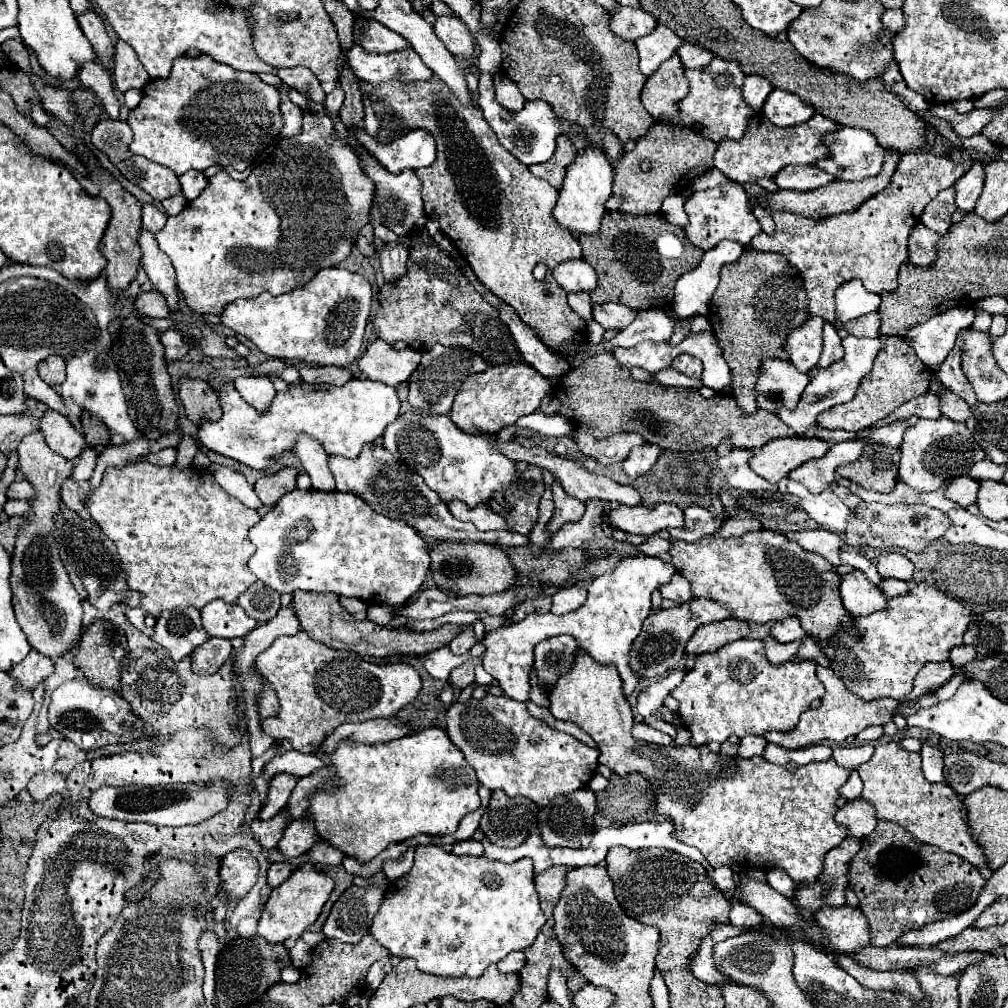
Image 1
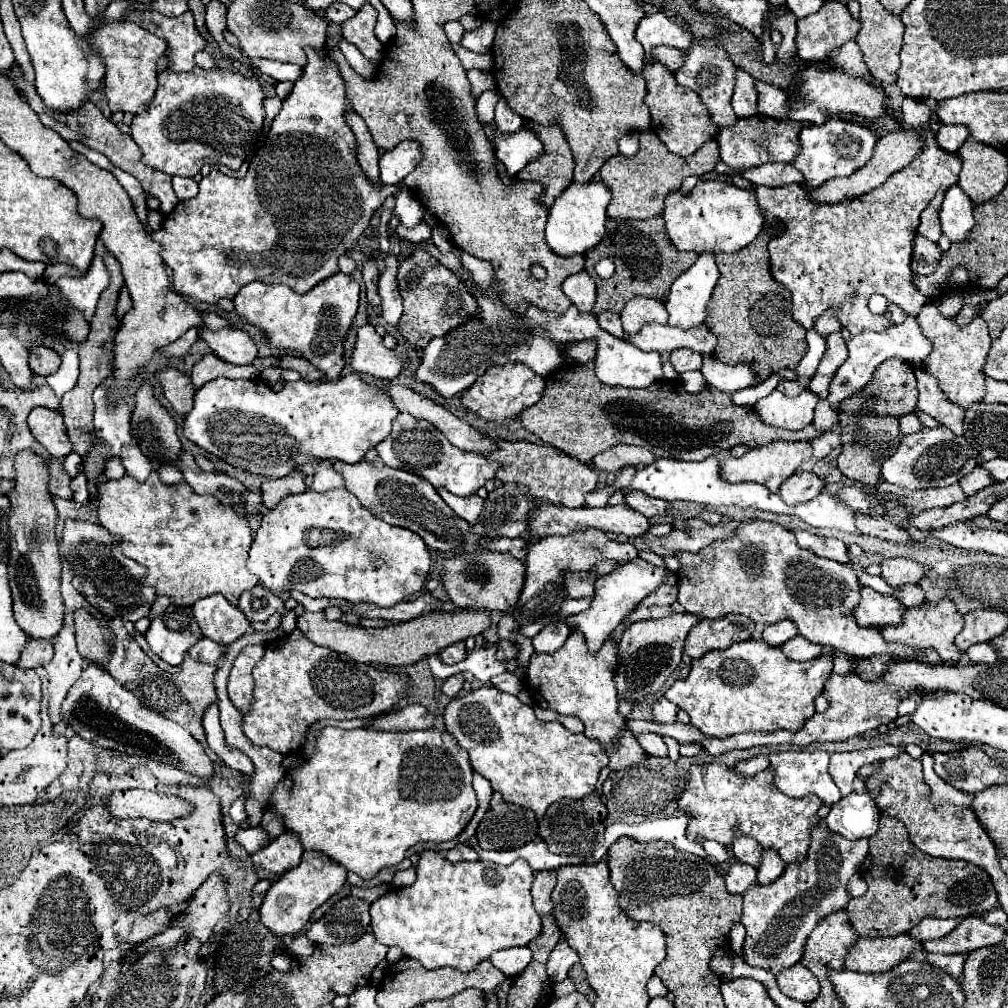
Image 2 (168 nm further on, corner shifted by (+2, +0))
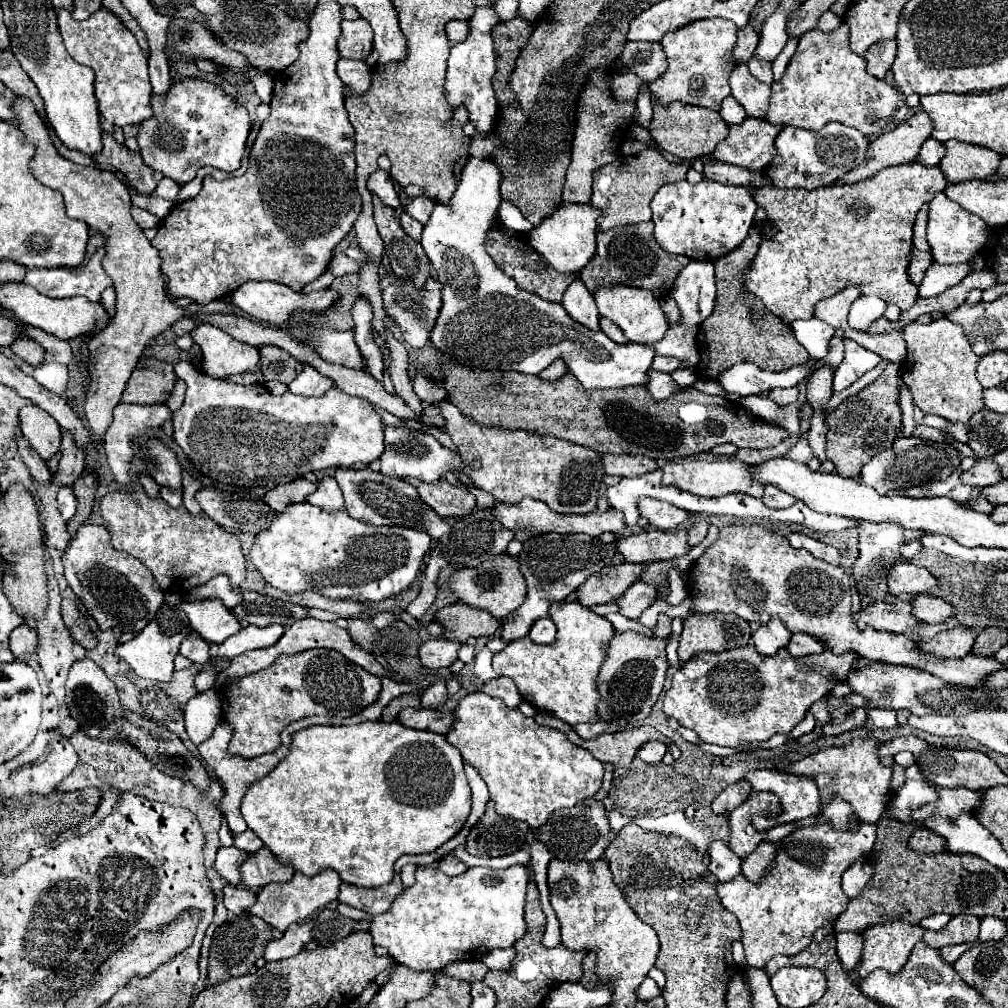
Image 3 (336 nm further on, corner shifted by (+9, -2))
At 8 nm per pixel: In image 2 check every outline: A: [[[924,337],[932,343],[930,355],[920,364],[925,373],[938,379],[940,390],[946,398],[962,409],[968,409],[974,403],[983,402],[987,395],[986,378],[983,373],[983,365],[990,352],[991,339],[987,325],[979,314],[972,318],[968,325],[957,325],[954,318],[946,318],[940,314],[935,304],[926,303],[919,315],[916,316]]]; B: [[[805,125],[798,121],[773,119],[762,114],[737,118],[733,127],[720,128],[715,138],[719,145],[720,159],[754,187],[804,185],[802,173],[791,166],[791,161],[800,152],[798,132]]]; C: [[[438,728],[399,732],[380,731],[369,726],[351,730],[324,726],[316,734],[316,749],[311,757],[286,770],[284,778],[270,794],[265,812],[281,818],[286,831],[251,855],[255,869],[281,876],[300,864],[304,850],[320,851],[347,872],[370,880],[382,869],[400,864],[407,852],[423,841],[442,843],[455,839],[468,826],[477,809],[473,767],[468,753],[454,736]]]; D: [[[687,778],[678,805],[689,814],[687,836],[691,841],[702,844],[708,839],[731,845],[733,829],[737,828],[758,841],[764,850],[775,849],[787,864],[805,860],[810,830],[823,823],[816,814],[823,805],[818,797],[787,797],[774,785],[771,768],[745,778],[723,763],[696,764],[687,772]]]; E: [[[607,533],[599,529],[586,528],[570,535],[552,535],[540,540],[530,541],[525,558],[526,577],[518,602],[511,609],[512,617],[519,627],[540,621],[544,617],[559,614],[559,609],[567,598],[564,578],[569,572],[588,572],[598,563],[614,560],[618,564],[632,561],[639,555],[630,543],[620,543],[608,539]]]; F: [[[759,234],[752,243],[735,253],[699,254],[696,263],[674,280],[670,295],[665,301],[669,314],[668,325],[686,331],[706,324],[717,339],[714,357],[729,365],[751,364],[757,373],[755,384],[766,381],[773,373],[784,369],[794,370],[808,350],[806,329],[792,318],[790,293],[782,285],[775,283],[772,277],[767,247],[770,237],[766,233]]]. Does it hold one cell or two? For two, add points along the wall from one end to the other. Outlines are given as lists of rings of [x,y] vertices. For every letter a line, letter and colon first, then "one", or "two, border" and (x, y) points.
A: one
B: two, border (790, 163), (782, 161), (766, 162), (757, 166), (742, 168), (737, 172)
C: two, border (286, 830), (292, 831), (305, 849)
D: one
E: one
F: two, border (715, 254), (714, 261), (719, 276), (707, 304), (705, 323)

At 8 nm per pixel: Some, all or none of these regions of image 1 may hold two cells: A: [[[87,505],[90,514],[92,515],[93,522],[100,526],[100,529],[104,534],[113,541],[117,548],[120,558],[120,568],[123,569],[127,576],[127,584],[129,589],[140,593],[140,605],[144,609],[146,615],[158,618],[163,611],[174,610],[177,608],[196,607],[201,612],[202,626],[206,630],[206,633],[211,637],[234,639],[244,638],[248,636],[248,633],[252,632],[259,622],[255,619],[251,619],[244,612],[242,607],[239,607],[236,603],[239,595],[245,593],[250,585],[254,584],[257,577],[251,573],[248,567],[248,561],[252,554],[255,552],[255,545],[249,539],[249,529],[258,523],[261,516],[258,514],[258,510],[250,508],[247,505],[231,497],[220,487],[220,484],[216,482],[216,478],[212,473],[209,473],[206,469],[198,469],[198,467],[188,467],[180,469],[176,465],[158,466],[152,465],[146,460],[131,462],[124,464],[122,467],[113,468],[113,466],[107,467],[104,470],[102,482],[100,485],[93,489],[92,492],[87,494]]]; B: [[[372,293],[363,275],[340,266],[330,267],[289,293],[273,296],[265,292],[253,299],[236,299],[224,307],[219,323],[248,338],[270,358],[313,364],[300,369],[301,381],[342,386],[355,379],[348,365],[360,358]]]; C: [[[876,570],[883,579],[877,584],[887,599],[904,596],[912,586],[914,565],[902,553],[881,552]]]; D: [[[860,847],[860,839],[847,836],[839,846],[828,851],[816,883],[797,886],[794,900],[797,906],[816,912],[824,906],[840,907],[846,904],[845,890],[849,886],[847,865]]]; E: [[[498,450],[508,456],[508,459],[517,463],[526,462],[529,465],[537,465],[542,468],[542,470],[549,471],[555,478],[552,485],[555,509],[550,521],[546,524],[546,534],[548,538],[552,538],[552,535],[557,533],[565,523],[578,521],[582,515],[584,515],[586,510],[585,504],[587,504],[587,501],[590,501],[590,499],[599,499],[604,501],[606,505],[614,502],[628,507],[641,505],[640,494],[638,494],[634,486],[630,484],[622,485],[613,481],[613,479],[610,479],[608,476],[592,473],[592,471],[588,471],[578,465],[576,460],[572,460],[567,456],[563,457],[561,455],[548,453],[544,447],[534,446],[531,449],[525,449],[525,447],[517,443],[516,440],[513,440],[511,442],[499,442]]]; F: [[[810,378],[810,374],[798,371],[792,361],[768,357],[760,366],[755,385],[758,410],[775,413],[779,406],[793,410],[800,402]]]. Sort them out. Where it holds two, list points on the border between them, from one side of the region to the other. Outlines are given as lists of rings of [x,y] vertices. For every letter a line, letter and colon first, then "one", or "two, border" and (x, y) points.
A: two, border (235, 602), (213, 598), (198, 609)
B: two, border (313, 366), (333, 364), (347, 367)
C: two, border (883, 578), (890, 577), (911, 582)
D: one
E: two, border (555, 480), (568, 494), (584, 504)
F: one

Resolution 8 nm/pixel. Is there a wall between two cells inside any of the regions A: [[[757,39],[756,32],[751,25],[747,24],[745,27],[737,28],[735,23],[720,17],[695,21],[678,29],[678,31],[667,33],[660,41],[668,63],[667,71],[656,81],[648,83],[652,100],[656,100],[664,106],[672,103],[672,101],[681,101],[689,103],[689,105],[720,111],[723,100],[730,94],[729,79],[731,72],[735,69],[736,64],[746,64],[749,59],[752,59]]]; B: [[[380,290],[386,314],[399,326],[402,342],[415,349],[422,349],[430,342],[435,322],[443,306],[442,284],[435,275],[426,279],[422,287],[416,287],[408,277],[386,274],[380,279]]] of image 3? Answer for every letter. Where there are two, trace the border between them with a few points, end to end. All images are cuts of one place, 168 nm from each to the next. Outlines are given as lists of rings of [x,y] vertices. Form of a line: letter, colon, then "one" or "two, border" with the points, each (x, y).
A: two, border (738, 28), (735, 42), (731, 49), (732, 57), (736, 63)
B: one

